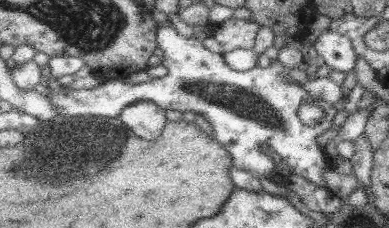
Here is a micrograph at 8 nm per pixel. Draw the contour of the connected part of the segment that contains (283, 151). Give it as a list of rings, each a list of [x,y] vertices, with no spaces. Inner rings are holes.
[[[172,26],[159,28],[157,42],[159,42],[159,48],[164,52],[162,64],[167,66],[167,70],[169,70],[169,75],[165,76],[165,78],[151,78],[150,81],[142,84],[129,84],[126,78],[118,79],[117,77],[112,77],[108,78],[108,81],[98,88],[79,90],[70,88],[70,86],[61,86],[55,77],[43,78],[43,85],[54,90],[53,94],[55,95],[51,97],[51,102],[57,106],[57,110],[59,110],[57,114],[73,116],[73,118],[77,116],[120,118],[123,111],[127,109],[127,106],[131,107],[131,105],[139,103],[139,101],[150,101],[165,109],[180,111],[182,114],[187,111],[193,111],[198,115],[203,115],[212,123],[216,139],[229,149],[229,152],[233,155],[235,167],[251,172],[259,180],[264,176],[277,183],[284,182],[288,186],[291,180],[279,180],[275,160],[263,150],[263,144],[269,144],[282,157],[282,160],[291,167],[289,178],[303,176],[303,178],[311,180],[313,184],[319,184],[321,188],[328,188],[325,172],[333,170],[332,158],[325,151],[325,147],[319,145],[317,138],[333,128],[333,120],[335,120],[337,112],[340,111],[333,106],[335,104],[315,98],[307,90],[307,84],[315,76],[313,70],[305,71],[299,70],[299,68],[289,68],[285,67],[280,60],[273,60],[260,64],[255,70],[239,72],[239,70],[231,68],[224,54],[209,50],[203,44],[203,38],[195,38],[194,36],[185,38]],[[287,77],[297,79],[299,84],[287,84],[285,82]],[[305,104],[315,104],[325,109],[325,113],[327,113],[325,121],[317,126],[305,124],[299,118],[299,109]]]

